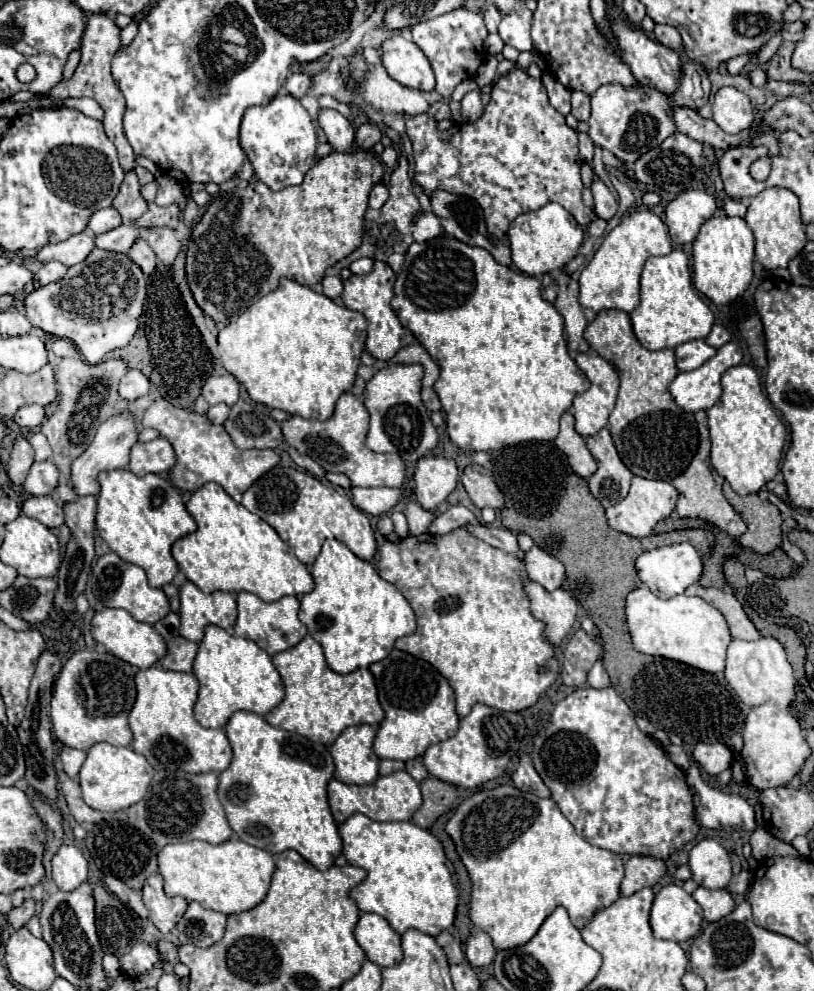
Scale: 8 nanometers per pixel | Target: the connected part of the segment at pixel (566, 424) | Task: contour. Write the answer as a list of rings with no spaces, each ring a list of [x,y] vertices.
[[[566,411],[560,419],[560,433],[554,441],[558,445],[558,449],[568,457],[570,467],[574,469],[576,475],[588,479],[598,467],[594,463],[594,457],[590,455],[584,437],[576,433],[574,429],[574,415],[570,411]]]

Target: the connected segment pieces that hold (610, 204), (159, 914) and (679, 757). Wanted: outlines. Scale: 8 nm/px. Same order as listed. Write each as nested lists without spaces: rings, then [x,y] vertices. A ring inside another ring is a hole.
[[[596,177],[592,183],[592,195],[594,195],[594,211],[600,219],[610,219],[618,211],[618,201],[610,193],[610,189]]]
[[[154,873],[154,875],[150,875],[150,877],[146,879],[146,883],[144,883],[144,905],[146,905],[146,909],[150,911],[150,921],[166,935],[166,933],[170,933],[170,931],[174,929],[174,925],[176,925],[176,923],[182,919],[182,915],[186,913],[188,901],[182,899],[182,897],[166,897],[162,885],[164,885],[164,879],[160,877],[160,873]]]
[[[666,745],[664,749],[666,749],[670,761],[672,761],[676,767],[680,767],[682,771],[686,771],[686,767],[690,765],[690,759],[688,759],[686,751],[684,751],[682,747],[676,747],[676,745]]]

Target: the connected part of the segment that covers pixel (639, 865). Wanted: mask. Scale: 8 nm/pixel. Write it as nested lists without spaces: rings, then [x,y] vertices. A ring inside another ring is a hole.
[[[632,857],[624,867],[626,867],[626,875],[620,887],[620,893],[624,897],[644,887],[658,885],[660,879],[666,875],[666,863],[654,857]]]

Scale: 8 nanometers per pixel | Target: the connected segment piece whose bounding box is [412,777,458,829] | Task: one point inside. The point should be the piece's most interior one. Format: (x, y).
(438, 796)

